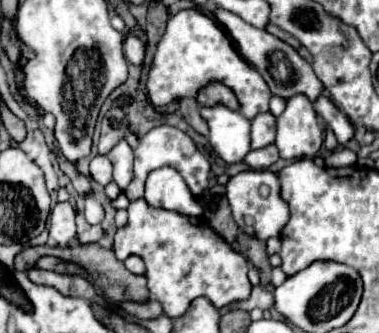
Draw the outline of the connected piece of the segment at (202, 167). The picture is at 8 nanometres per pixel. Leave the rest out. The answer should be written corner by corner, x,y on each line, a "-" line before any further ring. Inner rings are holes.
160,125
160,127
154,127
152,131
148,131
144,137
140,137
138,141
138,147
134,149
134,179
132,183
126,187
124,195
130,199
130,201
136,201
140,197
144,197
144,183
146,183
146,177
150,171
154,169
160,169
164,165
168,167
174,167
188,183
190,191
194,193
194,197
200,197
204,193
204,189
208,187
208,177
210,177
210,161
196,149
194,141
180,129
176,127
170,127
170,125

